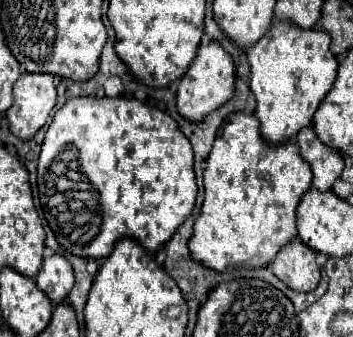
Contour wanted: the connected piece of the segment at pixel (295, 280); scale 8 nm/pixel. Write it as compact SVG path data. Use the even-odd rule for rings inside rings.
M293 239L279 251L271 271L293 291L309 293L321 281L321 271L315 263L315 257L317 255L309 247L303 247L299 239Z

